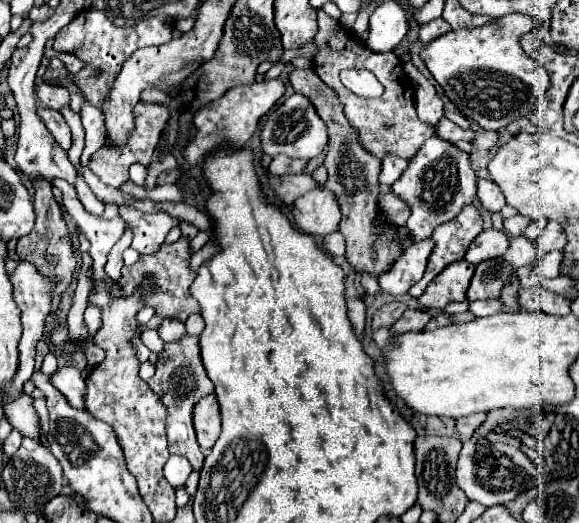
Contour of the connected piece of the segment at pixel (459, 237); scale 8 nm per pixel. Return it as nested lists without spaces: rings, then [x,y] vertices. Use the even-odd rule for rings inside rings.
[[[465,205],[461,209],[461,213],[447,223],[441,223],[435,231],[433,231],[433,241],[435,241],[435,249],[429,257],[427,263],[427,271],[423,275],[421,281],[417,281],[409,293],[413,297],[421,297],[421,293],[425,291],[425,287],[429,285],[429,281],[433,281],[447,265],[455,263],[455,261],[463,261],[471,241],[483,231],[483,217],[477,211],[477,207]]]

